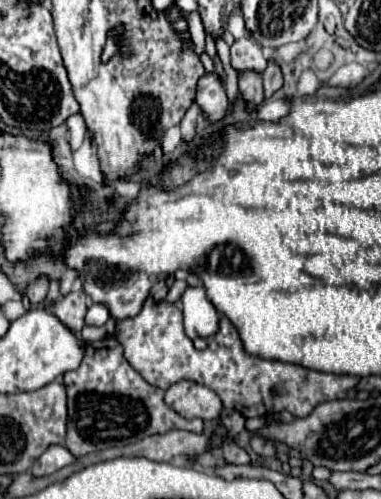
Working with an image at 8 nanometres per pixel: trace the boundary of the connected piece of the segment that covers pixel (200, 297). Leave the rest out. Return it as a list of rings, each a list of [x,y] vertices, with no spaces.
[[[188,287],[182,295],[184,329],[190,339],[210,337],[218,331],[218,311],[208,301],[204,287]]]

